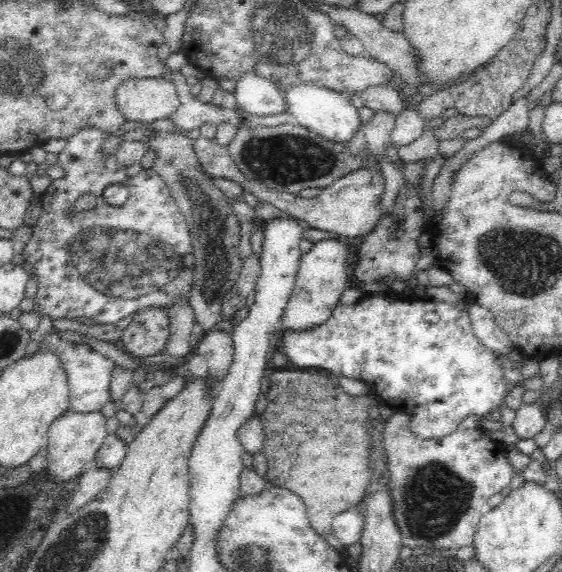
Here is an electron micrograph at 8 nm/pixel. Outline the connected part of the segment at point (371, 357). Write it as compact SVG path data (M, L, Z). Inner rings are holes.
M378 293L373 295L363 295L358 301L351 305L346 305L339 302L331 312L331 315L318 326L311 327L311 329L304 329L301 331L288 330L281 328L279 333L271 342L271 347L275 349L278 347L282 354L288 356L288 361L292 362L300 368L323 368L324 371L333 373L336 377L346 376L352 380L361 380L365 382L379 400L379 404L384 404L392 410L398 412L406 412L411 414L411 431L424 440L434 440L452 434L458 428L458 424L466 418L466 416L477 416L479 418L487 417L489 412L494 408L502 407L504 397L510 388L510 383L504 379L504 369L498 365L500 355L482 344L473 331L470 317L467 311L462 311L455 303L447 303L444 301L435 301L430 298L416 298L414 300L403 296L403 293L398 295L388 295L388 293ZM428 311L436 312L439 320L436 323L426 323L424 314Z

